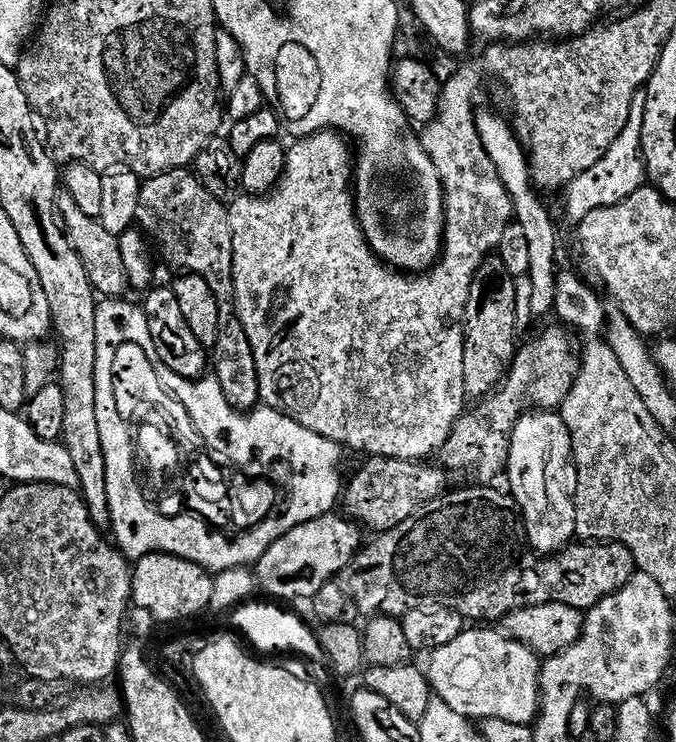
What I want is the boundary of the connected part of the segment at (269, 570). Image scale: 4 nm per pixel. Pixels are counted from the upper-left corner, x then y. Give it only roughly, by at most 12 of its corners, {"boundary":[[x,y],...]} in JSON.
{"boundary":[[331,512],[272,543],[259,589],[308,602],[363,547],[355,521]]}

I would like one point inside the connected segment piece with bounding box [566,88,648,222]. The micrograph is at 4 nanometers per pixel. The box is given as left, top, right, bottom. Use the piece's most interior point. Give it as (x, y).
(620, 172)

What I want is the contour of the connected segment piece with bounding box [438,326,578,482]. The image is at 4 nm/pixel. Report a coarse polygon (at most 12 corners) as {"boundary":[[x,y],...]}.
{"boundary":[[568,332],[521,343],[503,384],[469,407],[438,453],[449,473],[492,479],[529,411],[576,380]]}

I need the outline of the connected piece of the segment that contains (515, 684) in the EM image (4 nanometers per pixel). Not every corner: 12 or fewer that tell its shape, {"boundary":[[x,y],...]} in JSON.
{"boundary":[[492,626],[431,653],[426,675],[473,722],[531,725],[541,657]]}

